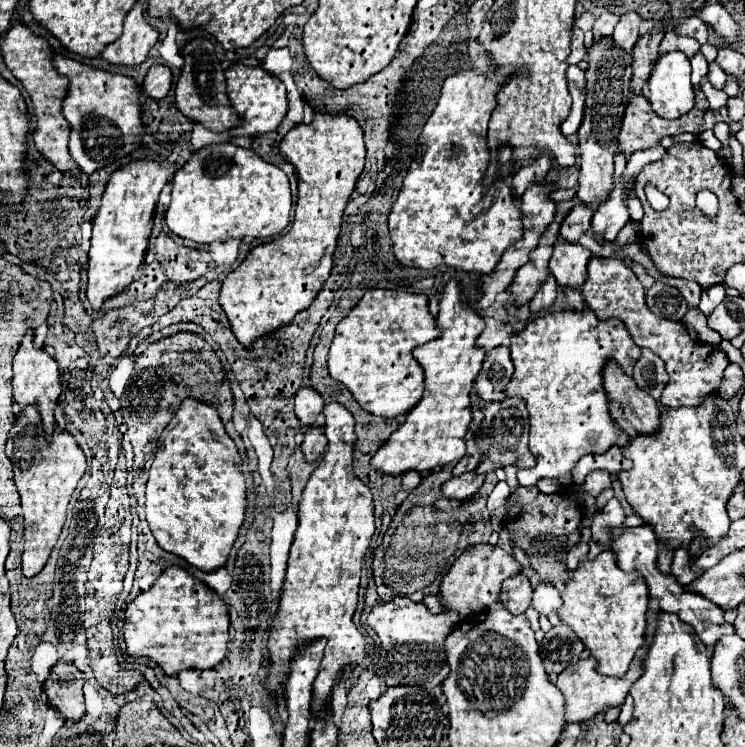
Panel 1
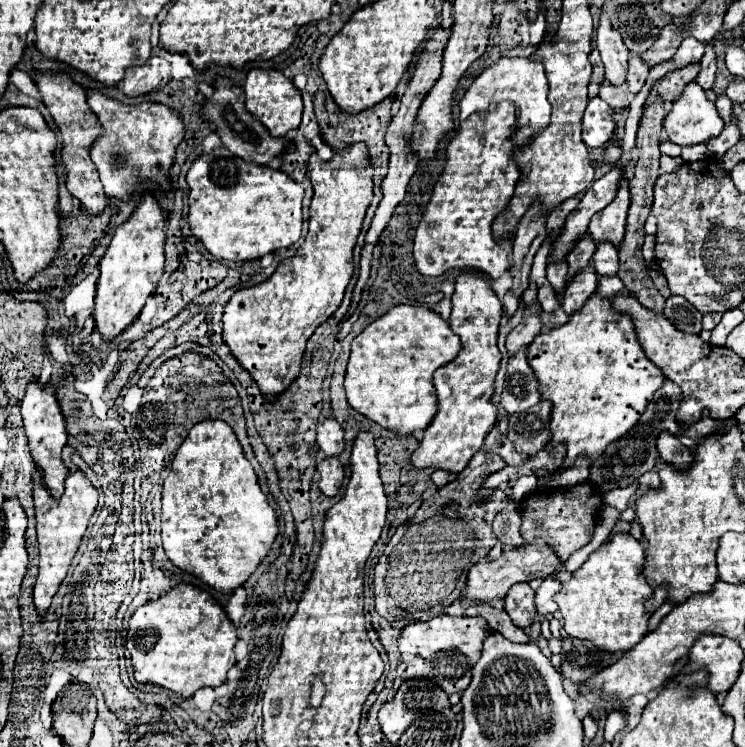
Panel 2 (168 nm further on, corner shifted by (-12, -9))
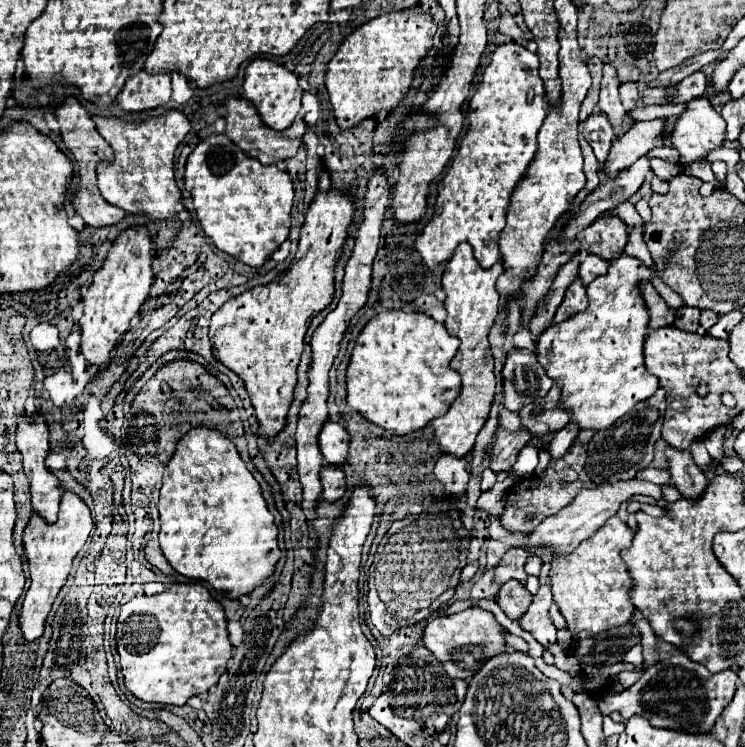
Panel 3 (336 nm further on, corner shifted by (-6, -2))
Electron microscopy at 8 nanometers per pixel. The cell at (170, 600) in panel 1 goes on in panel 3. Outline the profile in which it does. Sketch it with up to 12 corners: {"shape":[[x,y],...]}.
{"shape":[[174,583],[118,615],[126,689],[184,705],[232,657],[222,605]]}

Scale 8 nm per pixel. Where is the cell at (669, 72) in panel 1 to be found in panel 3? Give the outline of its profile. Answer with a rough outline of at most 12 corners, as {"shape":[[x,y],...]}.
{"shape":[[706,97],[686,103],[668,141],[680,163],[722,145],[726,121]]}

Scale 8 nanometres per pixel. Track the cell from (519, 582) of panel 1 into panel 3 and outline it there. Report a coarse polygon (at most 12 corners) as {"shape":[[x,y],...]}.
{"shape":[[506,581],[496,603],[520,619],[532,593],[520,581]]}

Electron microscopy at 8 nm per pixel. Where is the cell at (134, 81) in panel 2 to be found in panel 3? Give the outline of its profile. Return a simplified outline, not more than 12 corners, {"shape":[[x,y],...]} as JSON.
{"shape":[[142,69],[126,79],[116,101],[124,111],[168,103],[168,73]]}

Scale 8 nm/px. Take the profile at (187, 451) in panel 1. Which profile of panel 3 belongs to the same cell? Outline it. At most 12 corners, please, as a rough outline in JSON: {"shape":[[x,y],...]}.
{"shape":[[218,429],[164,467],[160,549],[230,599],[280,549],[260,485]]}

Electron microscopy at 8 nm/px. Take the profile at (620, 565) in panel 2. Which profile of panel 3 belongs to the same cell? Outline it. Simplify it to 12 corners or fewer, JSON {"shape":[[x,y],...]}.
{"shape":[[610,517],[552,557],[554,603],[570,633],[634,615],[620,557],[630,527]]}

